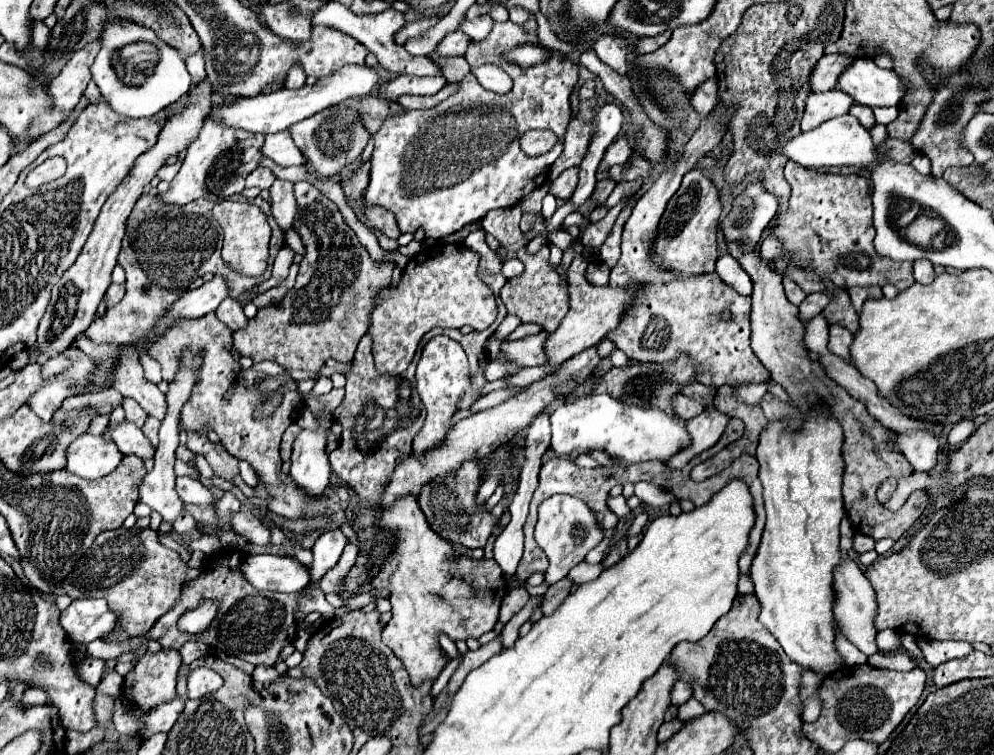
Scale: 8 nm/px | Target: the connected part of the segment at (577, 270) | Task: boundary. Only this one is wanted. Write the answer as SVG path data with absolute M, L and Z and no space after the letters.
M577 257L573 259L571 267L569 267L569 313L565 315L565 319L561 321L561 327L553 333L549 333L545 349L549 353L549 365L557 365L561 361L571 359L573 355L597 345L599 341L603 341L607 337L609 331L613 331L613 327L617 327L617 323L621 323L621 315L625 315L625 307L629 307L629 303L635 303L635 289L629 287L593 287L587 283L585 279L585 269L587 269L587 259L585 257Z

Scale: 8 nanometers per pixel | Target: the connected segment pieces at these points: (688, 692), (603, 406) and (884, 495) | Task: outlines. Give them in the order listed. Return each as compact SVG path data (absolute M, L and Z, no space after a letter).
M679 681L679 683L673 687L673 691L671 691L673 705L683 705L691 695L693 695L693 685L687 683L687 681Z
M587 395L573 403L565 403L551 413L551 444L550 448L556 455L588 454L591 450L605 451L609 457L621 457L625 461L667 461L677 451L689 447L691 437L685 429L685 419L671 419L663 411L653 407L635 407L635 405L621 405L611 395Z
M887 479L887 481L879 487L879 491L877 491L877 499L879 499L879 503L885 503L885 501L893 495L895 489L897 489L897 481L895 481L895 479Z

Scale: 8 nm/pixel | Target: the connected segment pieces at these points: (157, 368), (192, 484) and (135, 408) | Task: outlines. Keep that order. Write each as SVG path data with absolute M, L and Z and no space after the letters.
M141 353L139 359L141 359L141 365L143 365L143 369L145 369L145 377L147 377L151 383L159 383L159 381L161 381L161 365L159 365L155 359L151 359L147 353Z
M177 477L175 491L177 491L177 495L181 497L183 503L191 503L191 505L199 505L199 507L209 507L209 509L217 511L219 499L201 481L197 481L193 477Z
M123 399L123 409L125 409L125 415L127 415L127 421L135 423L137 427L143 427L145 419L147 419L147 413L141 411L139 403L133 401L133 399Z

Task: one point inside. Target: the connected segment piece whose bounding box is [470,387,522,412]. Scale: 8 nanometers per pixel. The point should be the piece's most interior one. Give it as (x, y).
(496, 397)

